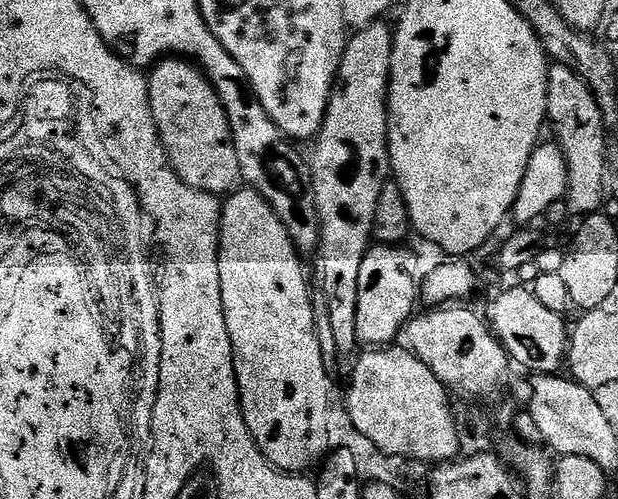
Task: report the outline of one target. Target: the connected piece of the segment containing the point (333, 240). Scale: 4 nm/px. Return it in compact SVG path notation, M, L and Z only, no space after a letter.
M378 22L354 31L346 39L325 121L312 141L313 157L310 155L307 160L321 223L319 288L327 298L335 346L345 358L352 357L359 348L355 330L355 314L359 311L359 270L371 247L379 194L391 176L389 75L393 33L394 29L388 23Z

